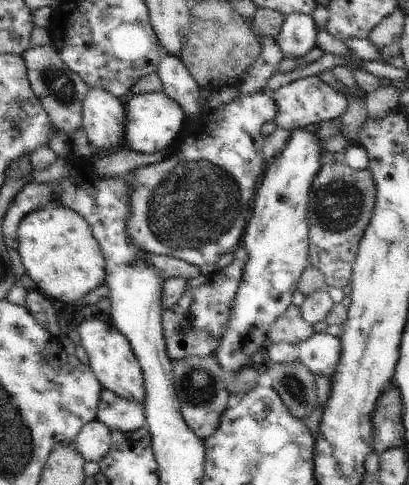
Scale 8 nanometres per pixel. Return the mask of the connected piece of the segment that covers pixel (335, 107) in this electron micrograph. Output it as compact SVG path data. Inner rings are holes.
M318 75L297 79L273 91L272 97L276 103L276 114L273 121L278 129L293 131L304 129L310 124L320 124L326 120L336 120L346 112L348 101L344 93L325 83Z

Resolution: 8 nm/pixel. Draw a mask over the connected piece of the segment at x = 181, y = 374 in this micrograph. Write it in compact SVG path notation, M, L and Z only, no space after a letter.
M214 353L206 356L187 356L171 363L175 393L181 406L182 416L190 430L205 441L218 430L222 415L230 408L231 399L226 380L229 372L220 366Z

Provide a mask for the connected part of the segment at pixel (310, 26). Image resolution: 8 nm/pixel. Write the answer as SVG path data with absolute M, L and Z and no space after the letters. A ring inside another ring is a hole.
M292 13L285 15L275 43L280 47L283 58L302 58L316 47L317 26L311 16Z

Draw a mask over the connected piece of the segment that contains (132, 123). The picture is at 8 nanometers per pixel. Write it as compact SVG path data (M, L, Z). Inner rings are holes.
M163 90L134 95L125 105L125 144L131 150L154 154L159 150L174 147L183 135L188 118L178 102Z

